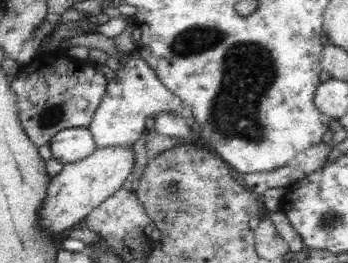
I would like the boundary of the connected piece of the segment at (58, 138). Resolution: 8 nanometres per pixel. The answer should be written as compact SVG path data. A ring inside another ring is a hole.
M70 127L58 131L50 142L52 158L67 164L81 161L96 151L96 144L88 127Z

